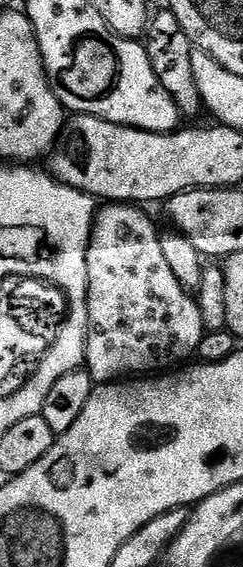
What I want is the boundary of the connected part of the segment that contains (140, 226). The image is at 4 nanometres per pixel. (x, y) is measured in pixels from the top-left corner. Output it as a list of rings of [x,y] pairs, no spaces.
[[[109,202],[98,211],[93,221],[93,233],[89,239],[89,249],[87,250],[89,337],[85,343],[84,367],[87,369],[89,377],[93,379],[94,385],[121,382],[126,378],[145,378],[150,374],[161,374],[166,370],[176,369],[178,366],[184,365],[196,353],[199,342],[205,337],[206,331],[203,326],[203,314],[199,310],[194,293],[187,292],[185,287],[179,282],[179,278],[175,278],[175,273],[172,272],[171,265],[168,264],[163,254],[163,246],[161,245],[162,233],[160,231],[157,232],[152,218],[145,212],[148,211],[136,204]]]

